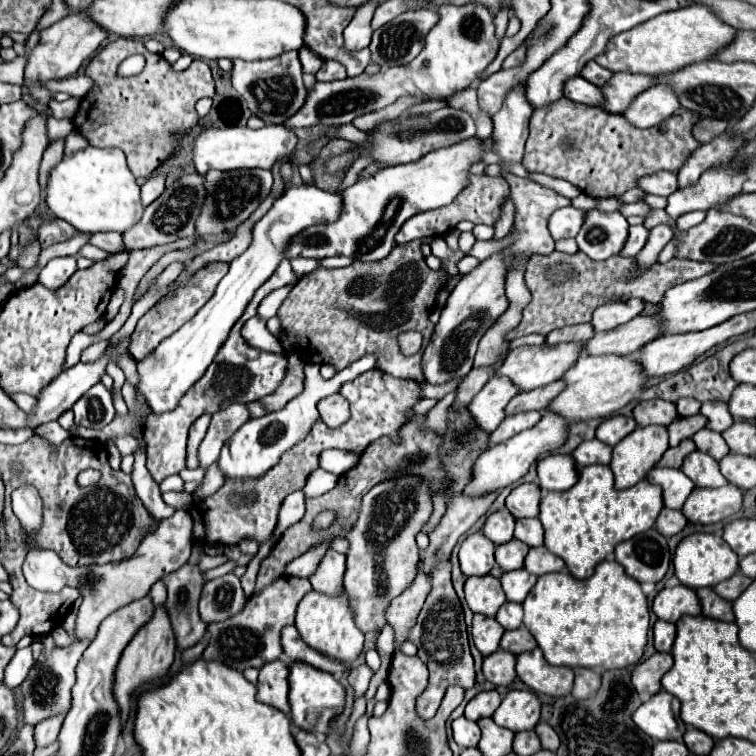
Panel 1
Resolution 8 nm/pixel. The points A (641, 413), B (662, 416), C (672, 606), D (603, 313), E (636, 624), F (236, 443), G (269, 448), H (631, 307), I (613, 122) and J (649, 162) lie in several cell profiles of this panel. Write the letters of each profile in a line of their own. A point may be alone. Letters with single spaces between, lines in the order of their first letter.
A B
C
D H
E
F G
I J

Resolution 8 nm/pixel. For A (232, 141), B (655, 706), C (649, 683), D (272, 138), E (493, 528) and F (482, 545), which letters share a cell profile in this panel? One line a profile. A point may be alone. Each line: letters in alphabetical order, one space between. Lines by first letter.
A D
B
C
E
F

